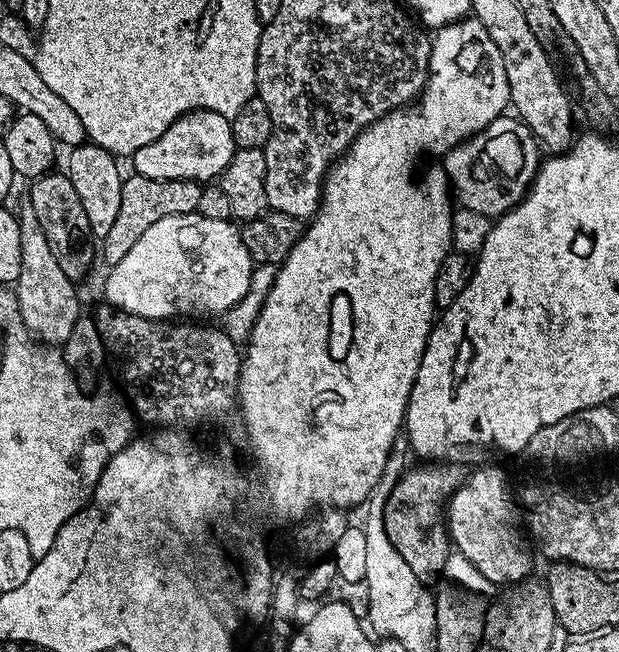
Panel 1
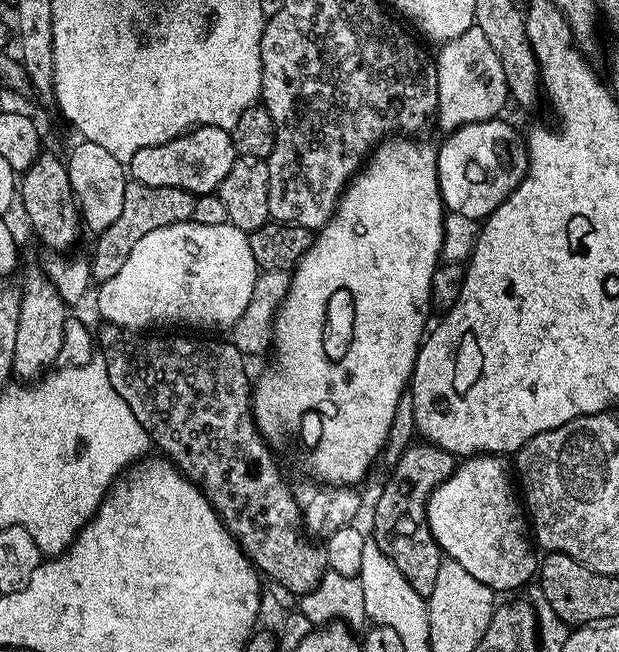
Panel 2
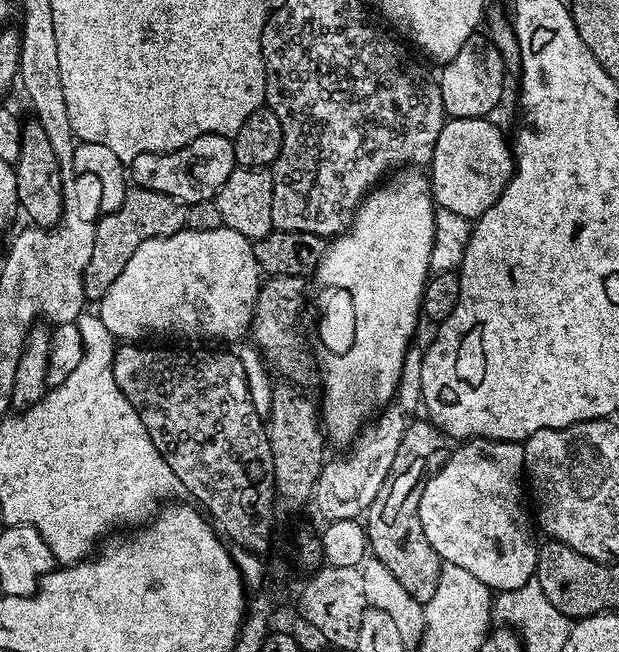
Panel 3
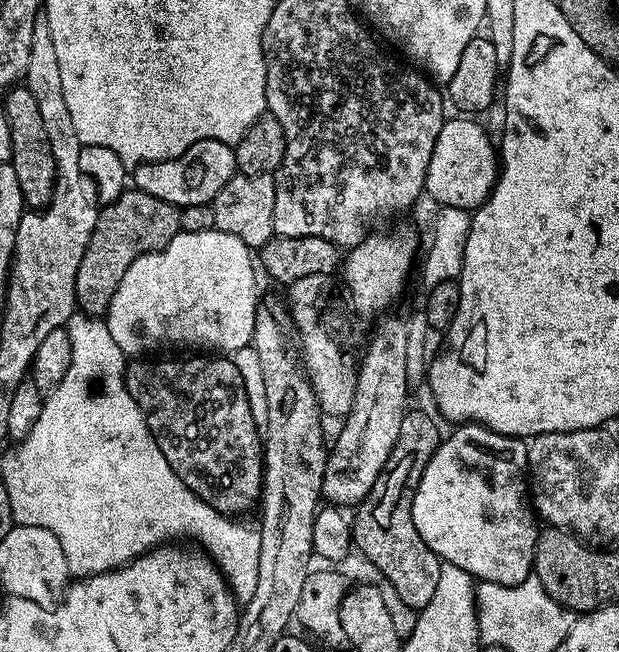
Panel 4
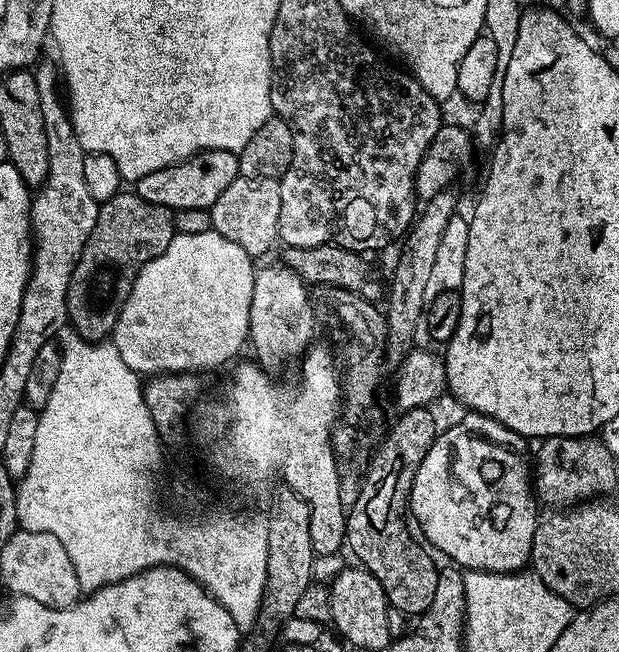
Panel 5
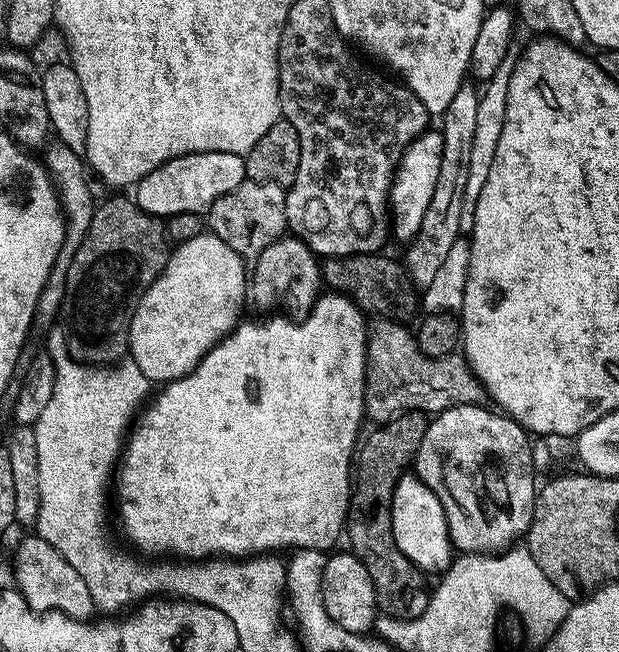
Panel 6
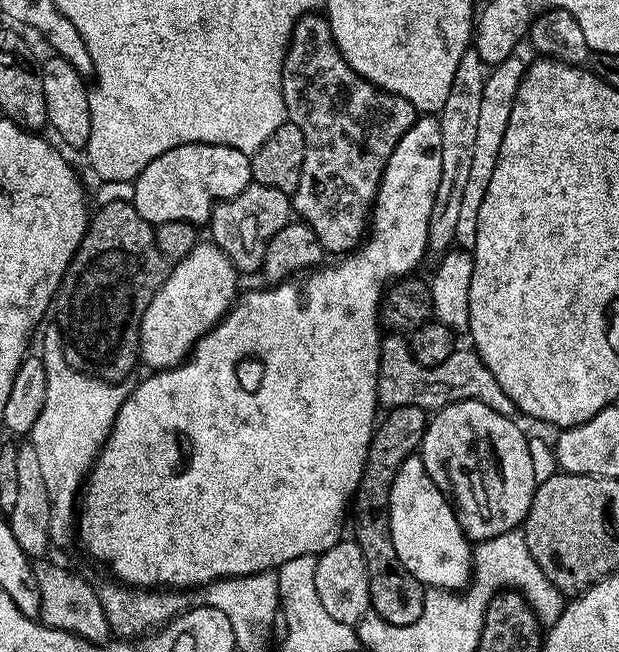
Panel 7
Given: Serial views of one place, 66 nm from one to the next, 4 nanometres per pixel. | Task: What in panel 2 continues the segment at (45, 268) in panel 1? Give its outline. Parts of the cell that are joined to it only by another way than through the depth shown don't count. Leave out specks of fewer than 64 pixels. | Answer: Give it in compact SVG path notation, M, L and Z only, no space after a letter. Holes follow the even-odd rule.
M32 269L21 289L17 341L12 355L13 375L24 382L37 381L56 361L62 348L62 331L68 319L68 306L53 286L52 281L40 269Z

